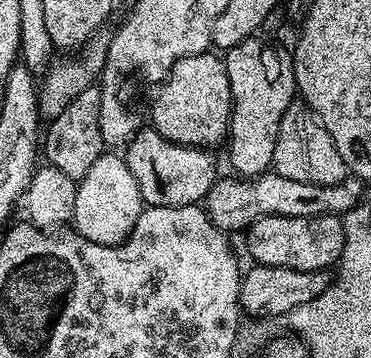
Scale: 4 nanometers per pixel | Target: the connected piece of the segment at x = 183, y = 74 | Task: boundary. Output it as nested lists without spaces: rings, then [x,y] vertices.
[[[211,51],[194,54],[174,62],[159,85],[160,93],[152,104],[151,127],[167,138],[171,144],[187,144],[205,150],[211,144],[225,143],[230,131],[230,82],[224,69],[224,61]]]

